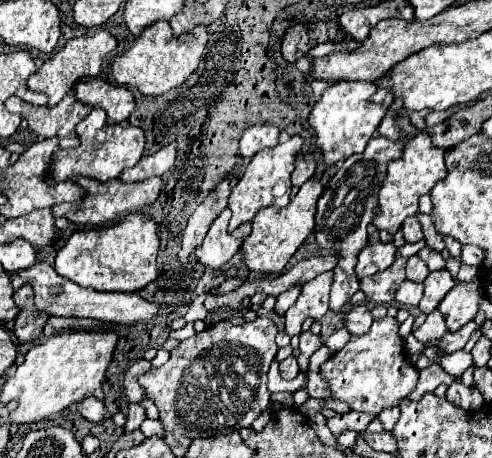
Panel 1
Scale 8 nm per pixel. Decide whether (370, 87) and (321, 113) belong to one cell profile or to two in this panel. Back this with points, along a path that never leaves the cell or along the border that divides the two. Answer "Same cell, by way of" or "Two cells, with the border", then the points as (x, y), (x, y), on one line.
Same cell, by way of (343, 104)

